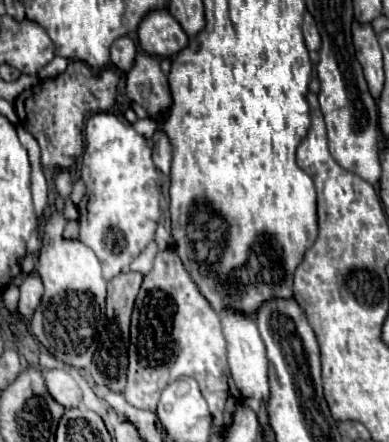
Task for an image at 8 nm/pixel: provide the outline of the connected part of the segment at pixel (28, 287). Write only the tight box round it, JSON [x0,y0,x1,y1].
[20,273,44,319]

